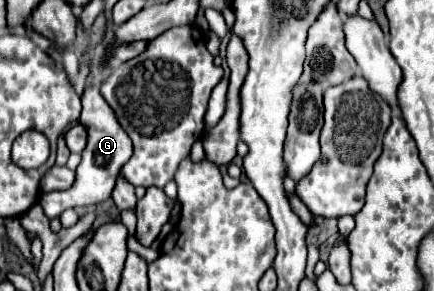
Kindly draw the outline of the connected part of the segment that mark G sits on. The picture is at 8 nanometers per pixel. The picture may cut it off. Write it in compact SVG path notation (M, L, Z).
M87 85L83 91L83 111L79 123L87 129L87 147L83 149L83 159L77 167L77 179L71 189L67 191L49 191L41 195L39 205L43 207L45 215L49 219L59 217L65 209L75 209L75 207L85 207L85 205L97 205L103 203L105 199L111 197L115 179L121 171L121 167L127 163L127 159L133 153L131 139L119 125L115 113L111 111L111 105L101 97L101 91L97 85Z

